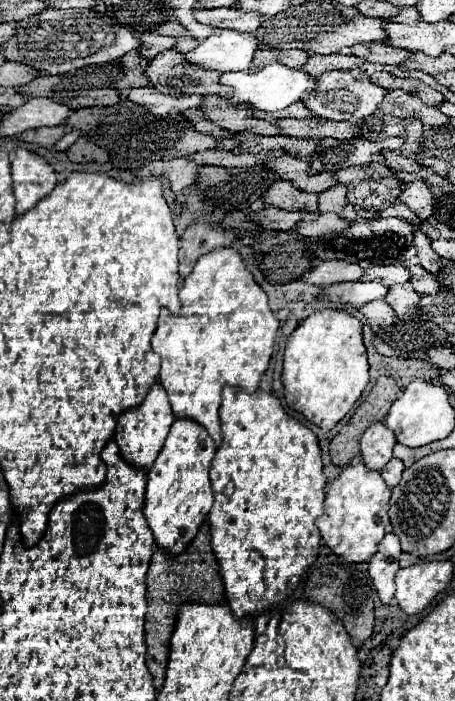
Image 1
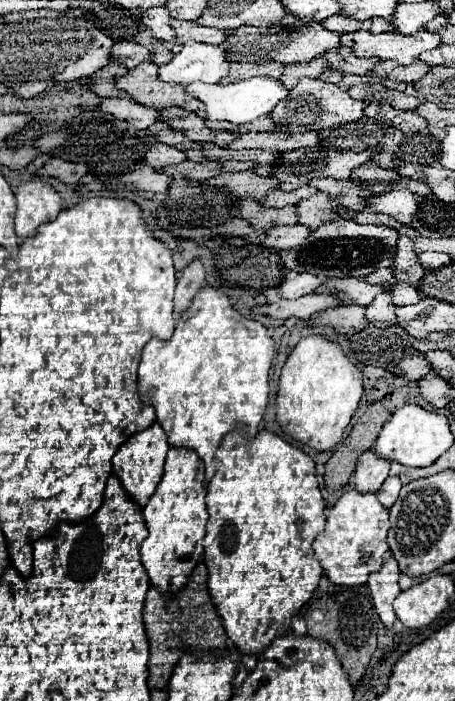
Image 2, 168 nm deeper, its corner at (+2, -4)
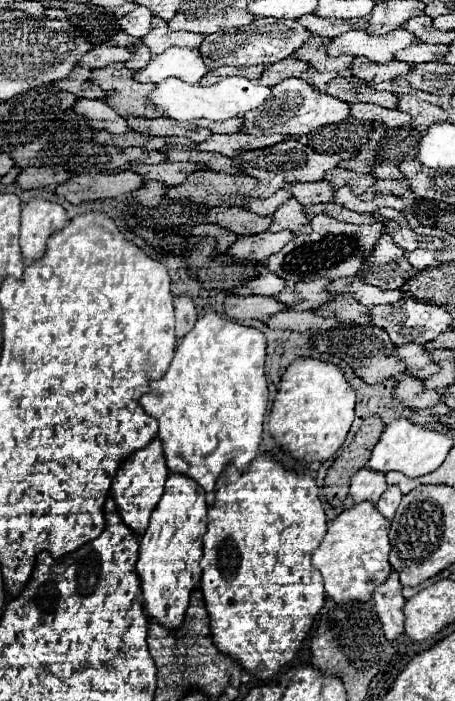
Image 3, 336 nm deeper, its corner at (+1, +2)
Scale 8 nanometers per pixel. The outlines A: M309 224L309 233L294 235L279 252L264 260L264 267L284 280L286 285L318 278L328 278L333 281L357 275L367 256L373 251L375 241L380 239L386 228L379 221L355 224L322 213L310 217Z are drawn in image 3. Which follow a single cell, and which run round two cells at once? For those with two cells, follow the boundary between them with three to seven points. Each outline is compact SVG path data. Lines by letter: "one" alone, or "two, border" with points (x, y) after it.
A: one

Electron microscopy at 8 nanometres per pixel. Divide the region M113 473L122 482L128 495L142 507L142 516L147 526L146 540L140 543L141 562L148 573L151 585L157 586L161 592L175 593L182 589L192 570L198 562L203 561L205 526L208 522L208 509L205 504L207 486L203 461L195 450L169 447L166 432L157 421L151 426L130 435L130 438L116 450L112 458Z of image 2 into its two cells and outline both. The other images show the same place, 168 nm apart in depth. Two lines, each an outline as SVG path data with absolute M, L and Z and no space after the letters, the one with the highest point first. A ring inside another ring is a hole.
M154 421L145 430L130 435L130 438L123 442L112 458L113 473L122 482L128 495L142 508L154 494L156 485L162 479L168 449L166 432L162 429L162 425Z
M169 447L162 479L142 508L149 534L139 548L141 562L151 585L157 586L161 592L178 592L188 582L196 564L203 561L205 526L209 517L205 504L206 494L204 465L198 453L192 449Z

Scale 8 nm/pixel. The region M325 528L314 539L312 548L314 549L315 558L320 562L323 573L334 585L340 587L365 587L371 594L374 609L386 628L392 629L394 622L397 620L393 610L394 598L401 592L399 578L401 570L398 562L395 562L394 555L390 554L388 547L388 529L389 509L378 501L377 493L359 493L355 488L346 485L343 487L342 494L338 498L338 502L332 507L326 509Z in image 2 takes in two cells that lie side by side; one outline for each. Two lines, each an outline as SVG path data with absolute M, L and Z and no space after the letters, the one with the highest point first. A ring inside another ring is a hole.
M346 485L338 502L326 509L325 528L314 539L312 548L315 558L320 562L323 573L334 585L340 587L366 587L368 577L381 569L383 560L390 554L388 547L389 509L378 501L377 493L359 493L355 488Z
M388 554L383 560L382 567L368 577L366 590L371 594L374 609L386 628L392 629L397 620L393 610L394 598L401 592L399 578L401 570L394 555Z

